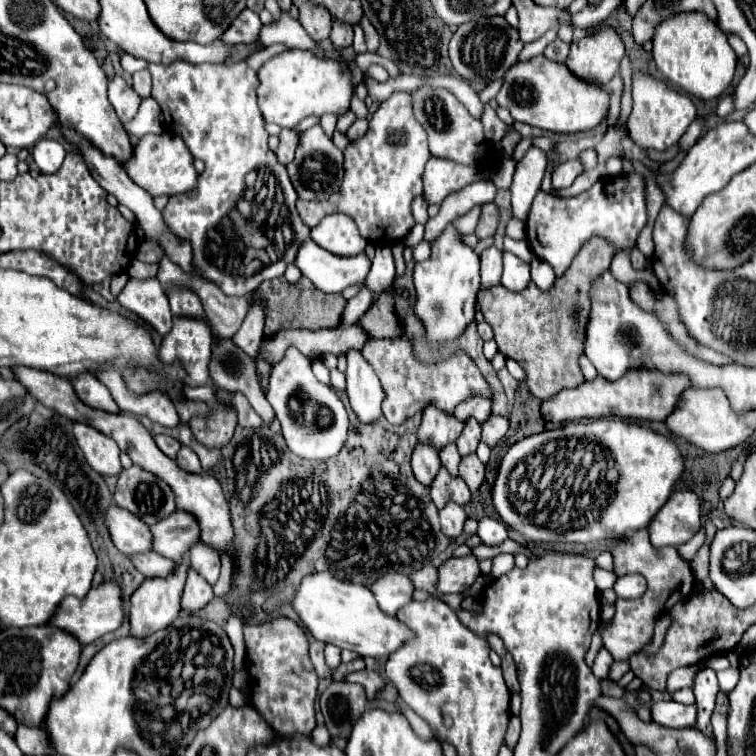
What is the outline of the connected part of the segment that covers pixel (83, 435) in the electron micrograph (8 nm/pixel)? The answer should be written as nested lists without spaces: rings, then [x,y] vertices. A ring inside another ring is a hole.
[[[74,422],[74,436],[78,446],[82,448],[88,464],[100,472],[102,476],[112,476],[122,470],[120,466],[120,448],[118,444],[104,436],[102,432],[94,430],[88,424]]]

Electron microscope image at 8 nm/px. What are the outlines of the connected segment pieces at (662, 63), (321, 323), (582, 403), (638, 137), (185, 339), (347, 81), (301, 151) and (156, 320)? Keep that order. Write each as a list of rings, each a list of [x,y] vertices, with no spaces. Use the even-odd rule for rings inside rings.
[[[704,12],[672,14],[670,18],[658,22],[652,44],[652,54],[658,70],[670,80],[670,84],[696,98],[718,98],[734,78],[738,56],[728,44],[728,38],[720,26]]]
[[[284,276],[266,280],[254,294],[260,294],[266,302],[266,336],[278,332],[278,328],[336,328],[346,308],[346,298],[342,294],[326,294],[316,290],[306,276],[302,276],[296,284],[288,284]]]
[[[630,370],[620,380],[610,382],[602,376],[596,376],[592,382],[584,382],[578,388],[562,390],[556,396],[548,398],[540,406],[540,414],[544,420],[550,422],[568,422],[568,420],[582,420],[582,418],[604,418],[604,416],[618,416],[630,420],[664,420],[676,406],[678,394],[686,390],[686,378],[678,378],[678,374],[664,376],[654,374],[650,370]]]
[[[634,72],[632,74],[632,112],[628,116],[628,132],[630,138],[642,146],[642,148],[654,148],[654,150],[666,150],[672,144],[676,144],[690,122],[696,118],[696,106],[690,100],[688,94],[676,92],[666,82],[646,74],[646,72]]]
[[[174,316],[172,330],[162,338],[160,358],[164,364],[180,362],[188,372],[186,386],[202,386],[208,380],[212,332],[200,318]]]
[[[286,50],[270,58],[258,72],[258,106],[266,122],[276,122],[282,128],[294,128],[308,116],[346,114],[354,94],[352,70],[348,62],[324,58],[308,50]]]
[[[312,126],[306,132],[302,132],[296,158],[288,164],[288,174],[294,190],[302,200],[326,200],[332,194],[336,194],[342,186],[344,154],[334,146],[332,138],[328,138],[320,126]]]
[[[130,278],[122,288],[122,292],[118,294],[118,302],[126,310],[146,320],[162,336],[172,326],[172,314],[170,314],[166,290],[156,278],[146,278],[146,280]]]

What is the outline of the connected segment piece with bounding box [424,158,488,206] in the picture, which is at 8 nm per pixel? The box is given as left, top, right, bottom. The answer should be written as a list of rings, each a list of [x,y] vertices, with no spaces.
[[[430,158],[424,170],[424,198],[428,204],[440,206],[448,194],[462,190],[478,176],[488,178],[488,172],[480,168],[468,168],[455,162]]]

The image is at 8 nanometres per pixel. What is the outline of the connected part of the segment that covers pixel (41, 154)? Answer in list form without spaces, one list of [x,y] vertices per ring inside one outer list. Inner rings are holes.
[[[40,140],[34,148],[32,148],[32,156],[36,166],[40,168],[42,174],[56,174],[64,162],[64,146],[56,140]]]

